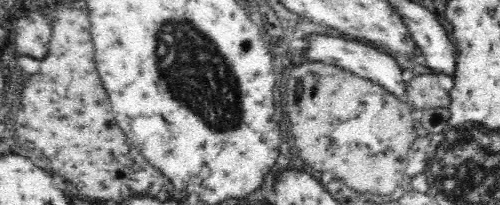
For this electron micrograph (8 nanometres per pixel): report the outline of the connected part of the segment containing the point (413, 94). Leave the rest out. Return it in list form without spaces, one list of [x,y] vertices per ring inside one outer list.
[[[437,73],[415,75],[405,90],[402,100],[409,101],[419,110],[449,107],[451,95],[441,86]]]

